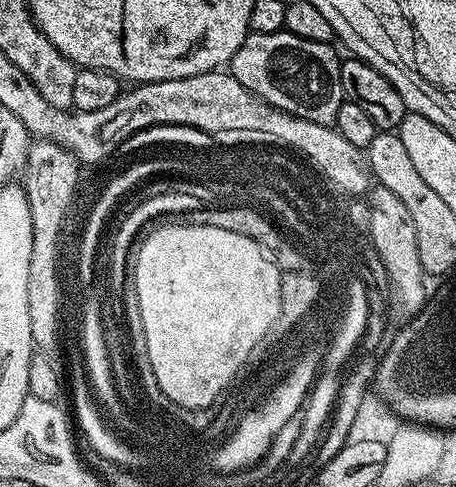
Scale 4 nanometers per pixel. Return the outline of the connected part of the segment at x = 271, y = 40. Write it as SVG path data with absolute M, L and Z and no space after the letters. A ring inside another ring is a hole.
M280 31L277 33L248 32L245 43L233 55L229 72L253 95L257 95L265 103L277 107L294 117L309 119L313 123L334 126L337 119L337 107L344 101L341 87L340 54L334 53L334 48L325 43L313 43L309 39L301 39L297 35Z

